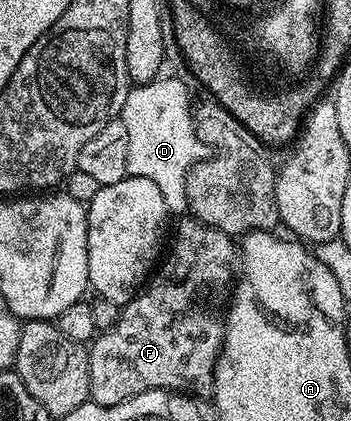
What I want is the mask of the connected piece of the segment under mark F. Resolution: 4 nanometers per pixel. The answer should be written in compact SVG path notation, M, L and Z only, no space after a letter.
M195 219L184 220L188 221L177 227L168 258L166 253L144 288L121 308L116 322L91 342L88 396L95 405L117 405L151 389L166 389L201 399L212 396L216 360L224 342L224 318L238 273L238 245L221 229Z

